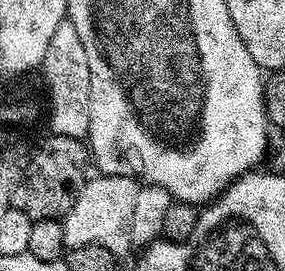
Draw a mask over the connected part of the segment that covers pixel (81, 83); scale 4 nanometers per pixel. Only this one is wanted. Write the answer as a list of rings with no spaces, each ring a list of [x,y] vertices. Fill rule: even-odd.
[[[67,18],[54,30],[50,46],[46,46],[42,80],[46,85],[47,99],[52,99],[51,131],[57,136],[87,137],[90,130],[90,62],[86,58],[86,46],[82,46],[82,38],[78,38],[78,30],[74,30],[71,20]]]

